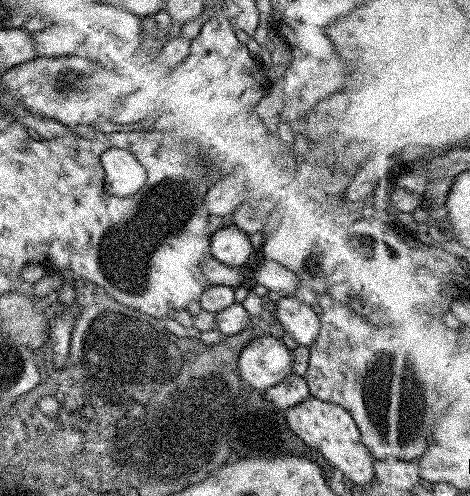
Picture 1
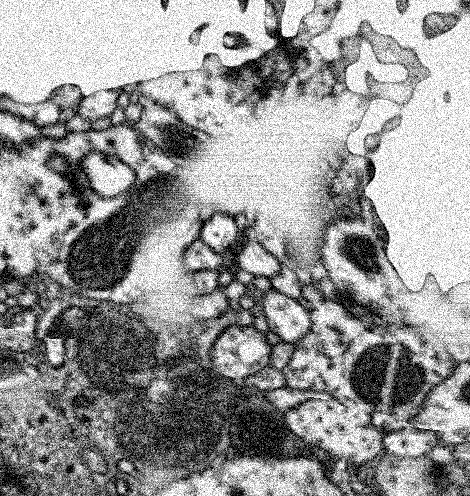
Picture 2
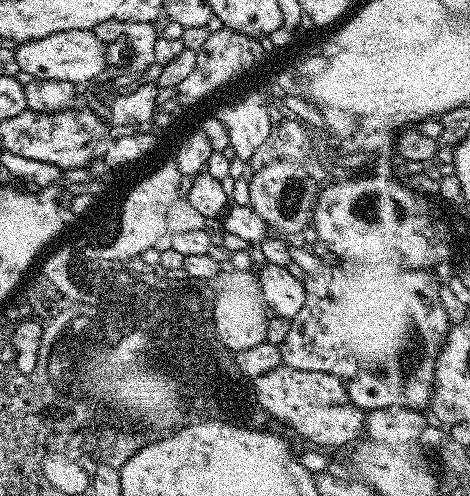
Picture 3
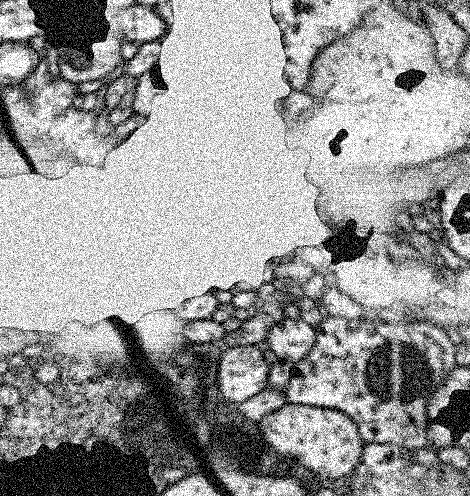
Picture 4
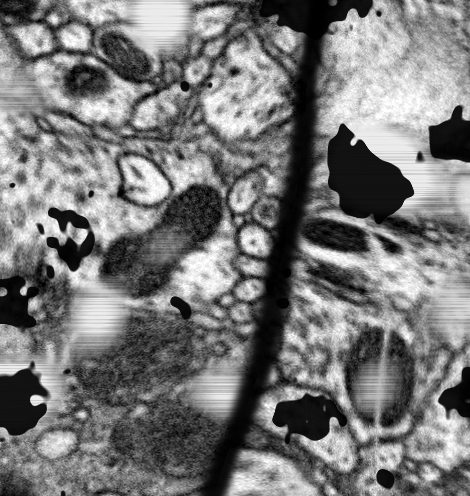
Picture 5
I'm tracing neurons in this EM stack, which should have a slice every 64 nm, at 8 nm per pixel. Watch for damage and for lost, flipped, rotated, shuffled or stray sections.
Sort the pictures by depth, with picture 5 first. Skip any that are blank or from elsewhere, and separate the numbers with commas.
5, 1, 2, 3, 4

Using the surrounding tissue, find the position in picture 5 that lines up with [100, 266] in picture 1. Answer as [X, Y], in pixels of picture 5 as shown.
[106, 274]

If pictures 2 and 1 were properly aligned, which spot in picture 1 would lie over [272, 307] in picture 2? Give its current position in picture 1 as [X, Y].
[287, 315]

